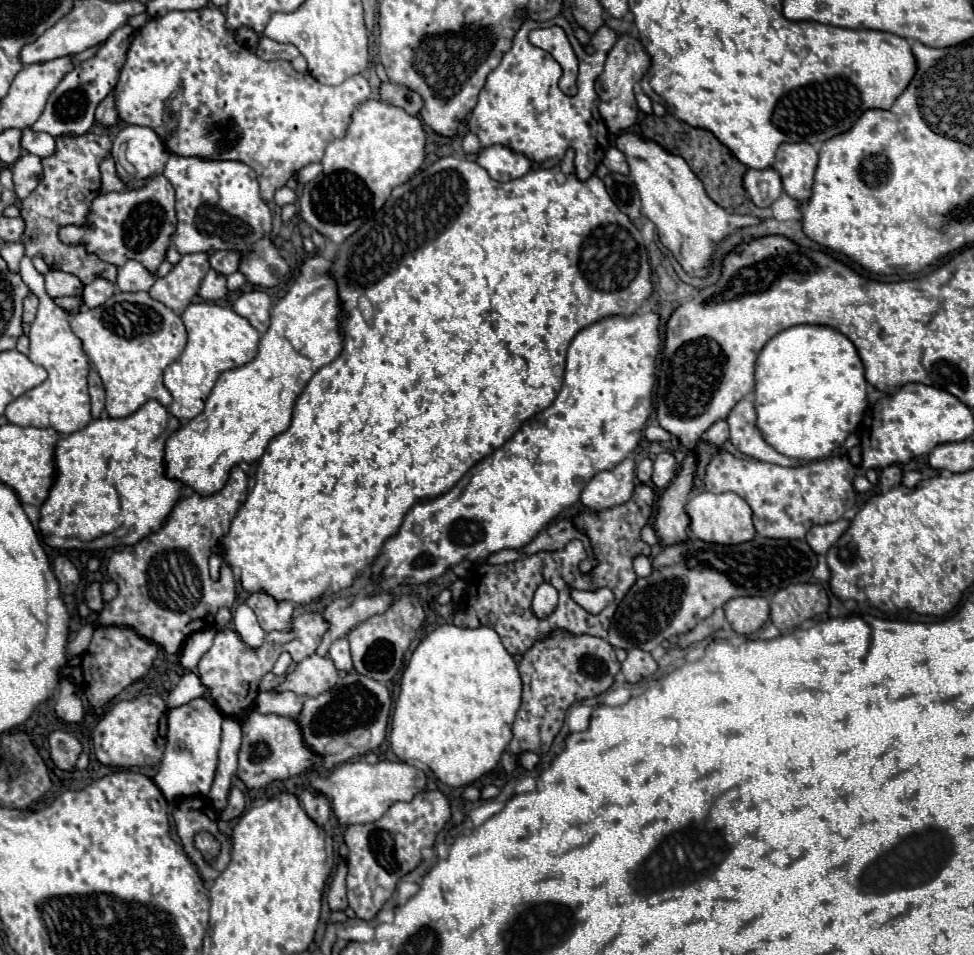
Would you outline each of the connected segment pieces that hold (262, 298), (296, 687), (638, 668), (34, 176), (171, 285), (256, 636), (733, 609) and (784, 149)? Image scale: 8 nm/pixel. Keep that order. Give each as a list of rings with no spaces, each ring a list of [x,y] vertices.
[[[262,290],[244,292],[234,302],[234,310],[244,316],[260,334],[268,330],[270,324],[270,311],[273,306],[271,297]]]
[[[312,654],[304,658],[296,666],[296,670],[290,672],[286,680],[274,688],[274,692],[292,690],[298,696],[318,696],[328,692],[328,688],[332,688],[336,680],[338,680],[338,670],[332,664],[332,660],[328,656]]]
[[[640,648],[628,650],[626,660],[622,662],[622,674],[626,676],[626,682],[636,684],[646,676],[652,676],[656,672],[656,662],[652,660],[650,652],[644,652]]]
[[[22,154],[14,168],[14,186],[16,186],[16,194],[20,200],[24,200],[40,182],[40,172],[42,172],[42,158],[34,156],[34,154]]]
[[[206,252],[184,254],[182,260],[172,268],[164,278],[158,278],[150,288],[150,296],[166,304],[178,316],[192,302],[192,296],[198,294],[200,282],[206,276],[210,264]]]
[[[248,604],[238,606],[238,610],[234,614],[234,626],[236,626],[236,632],[240,634],[240,638],[244,640],[244,644],[248,644],[250,648],[260,648],[266,632],[260,628],[256,614],[252,612],[252,608]]]
[[[754,596],[754,598],[734,598],[724,604],[726,620],[730,622],[732,630],[738,634],[752,634],[768,620],[768,600]]]
[[[784,142],[776,152],[774,168],[780,172],[784,192],[796,202],[806,202],[812,192],[818,152],[806,142]]]

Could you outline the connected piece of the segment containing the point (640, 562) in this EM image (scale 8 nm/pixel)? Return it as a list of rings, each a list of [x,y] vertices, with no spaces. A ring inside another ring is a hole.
[[[638,556],[638,558],[634,560],[634,572],[636,572],[636,576],[640,576],[640,578],[650,576],[650,574],[652,574],[652,562],[650,562],[650,558]]]

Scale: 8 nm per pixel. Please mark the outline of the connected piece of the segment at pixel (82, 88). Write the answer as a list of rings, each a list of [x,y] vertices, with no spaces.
[[[122,26],[118,30],[114,30],[106,44],[100,46],[100,50],[76,64],[62,80],[60,84],[52,90],[52,94],[48,96],[48,104],[42,112],[42,116],[32,124],[32,130],[34,132],[46,132],[54,138],[58,136],[82,136],[86,134],[92,124],[94,124],[94,112],[98,108],[98,104],[110,94],[110,90],[116,86],[118,82],[118,74],[120,74],[120,68],[126,60],[126,52],[128,52],[128,44],[132,42],[132,36],[136,34],[136,30],[132,26]]]

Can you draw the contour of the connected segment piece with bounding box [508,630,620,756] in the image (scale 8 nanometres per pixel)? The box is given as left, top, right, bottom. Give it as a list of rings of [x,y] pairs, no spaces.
[[[554,632],[552,636],[538,640],[518,664],[524,692],[522,706],[514,720],[514,738],[508,752],[520,756],[522,752],[544,754],[550,750],[554,736],[560,732],[566,710],[584,698],[598,696],[606,692],[614,676],[620,672],[620,662],[614,656],[614,648],[596,636],[574,636],[570,632]]]

